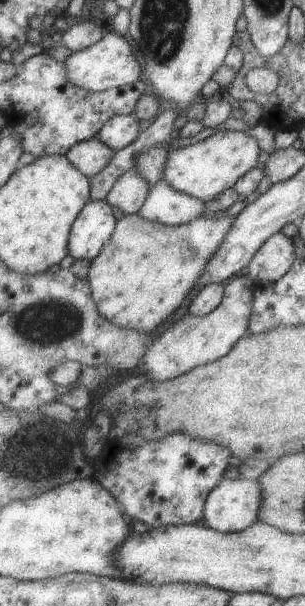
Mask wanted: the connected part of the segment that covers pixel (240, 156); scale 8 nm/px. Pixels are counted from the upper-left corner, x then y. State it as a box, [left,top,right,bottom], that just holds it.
[162,131,258,204]

